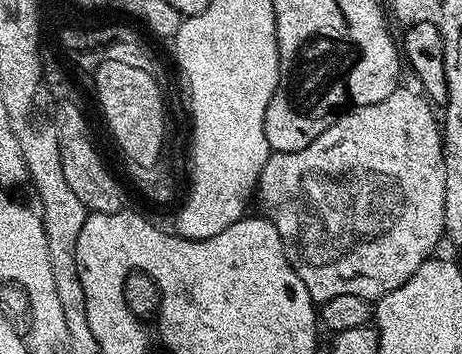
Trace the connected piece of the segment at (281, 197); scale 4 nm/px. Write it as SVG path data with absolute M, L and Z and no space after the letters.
M406 86L399 87L398 91L388 94L384 102L355 108L339 116L332 126L328 126L328 130L324 130L324 134L320 134L320 138L304 146L304 150L274 152L264 162L264 170L260 174L256 189L256 204L258 200L259 206L262 207L261 215L270 220L272 226L276 226L282 249L292 270L296 270L300 282L304 282L308 294L315 302L337 298L339 294L356 294L356 298L377 302L384 294L396 290L396 286L408 282L408 278L412 278L412 274L420 270L422 263L435 255L434 247L440 242L443 243L446 227L444 226L444 158L440 120L431 101L425 95L415 92L409 92Z

